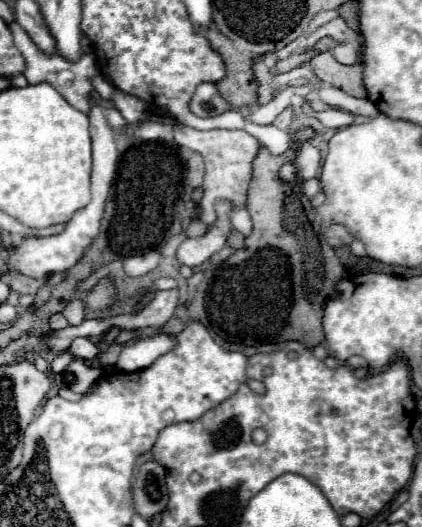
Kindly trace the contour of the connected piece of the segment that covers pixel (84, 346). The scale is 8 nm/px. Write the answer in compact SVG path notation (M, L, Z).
M74 338L68 350L74 358L82 358L82 360L94 360L98 356L98 348L90 338Z

